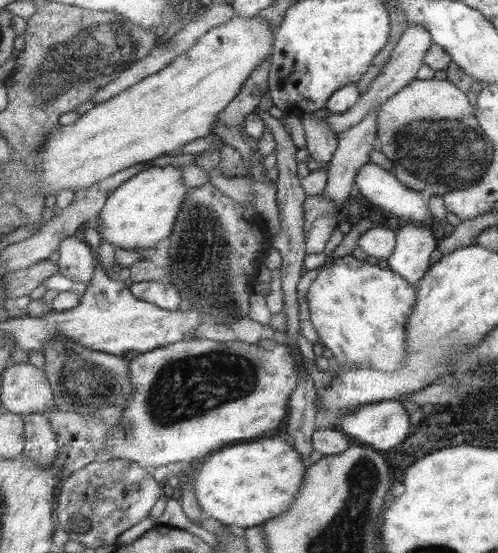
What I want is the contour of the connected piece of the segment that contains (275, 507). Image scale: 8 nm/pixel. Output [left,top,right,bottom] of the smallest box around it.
[195,435,309,531]

